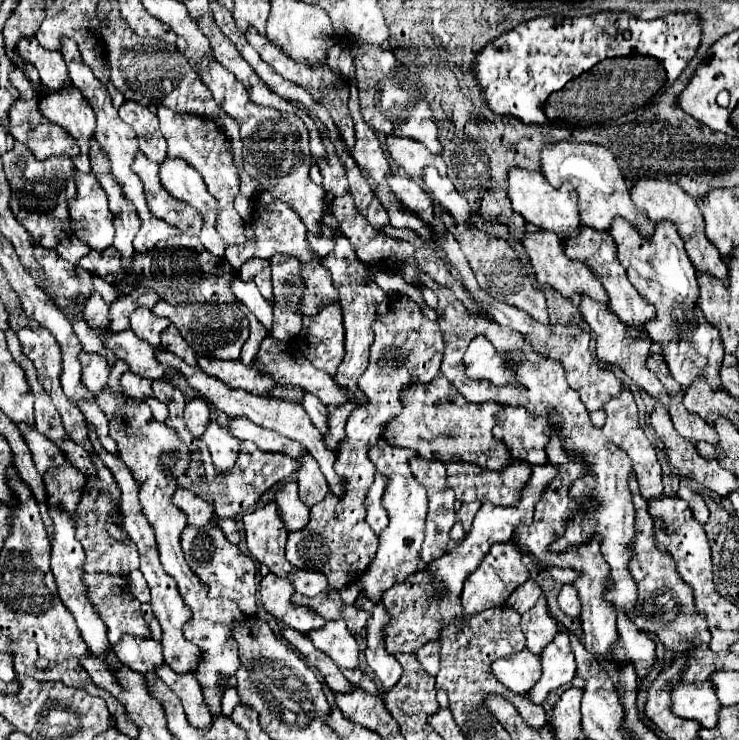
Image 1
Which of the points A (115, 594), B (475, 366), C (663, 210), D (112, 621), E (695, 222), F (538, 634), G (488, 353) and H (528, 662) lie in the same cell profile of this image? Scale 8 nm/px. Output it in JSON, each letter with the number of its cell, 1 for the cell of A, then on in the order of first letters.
{"A":1,"B":2,"C":3,"D":1,"E":3,"F":4,"G":2,"H":5}

